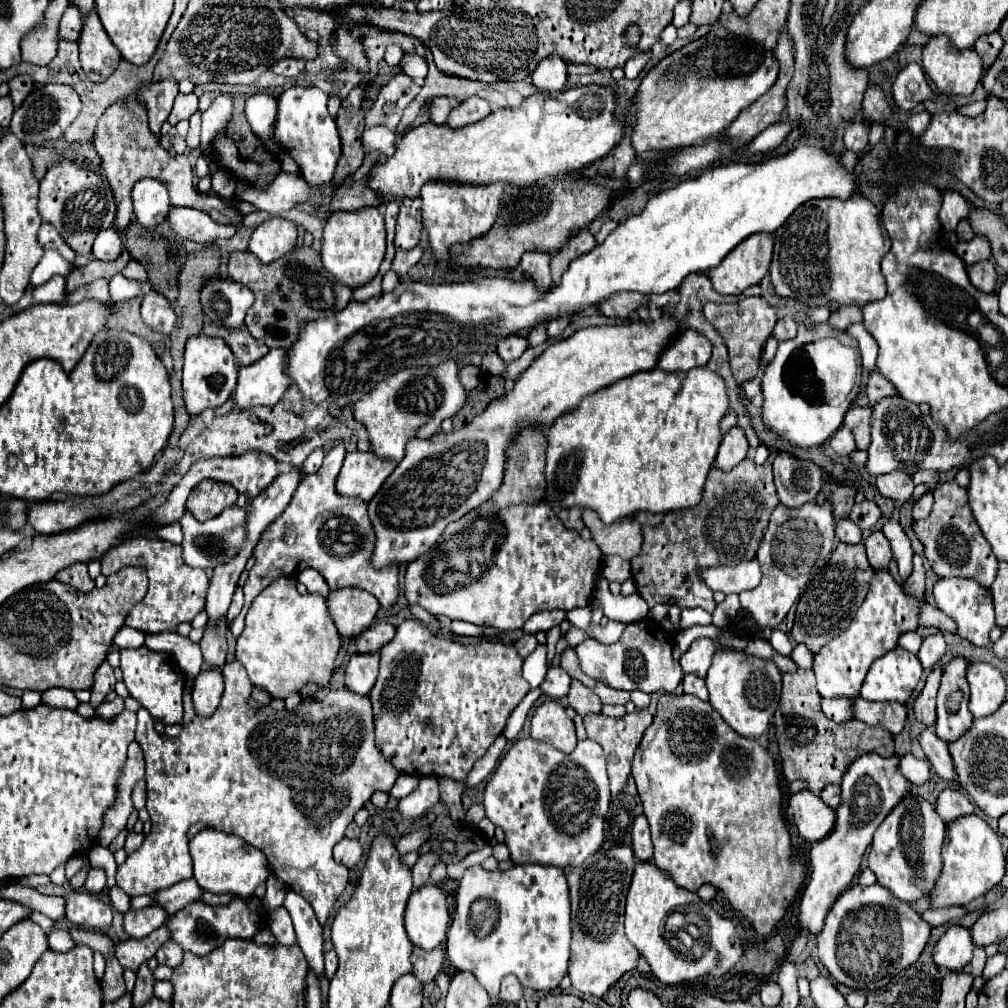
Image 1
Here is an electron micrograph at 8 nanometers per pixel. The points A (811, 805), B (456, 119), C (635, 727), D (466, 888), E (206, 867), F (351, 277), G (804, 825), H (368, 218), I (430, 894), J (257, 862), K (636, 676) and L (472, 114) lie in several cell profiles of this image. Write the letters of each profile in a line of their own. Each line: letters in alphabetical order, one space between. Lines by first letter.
A G
B L
C
D
E J
F H
I
K

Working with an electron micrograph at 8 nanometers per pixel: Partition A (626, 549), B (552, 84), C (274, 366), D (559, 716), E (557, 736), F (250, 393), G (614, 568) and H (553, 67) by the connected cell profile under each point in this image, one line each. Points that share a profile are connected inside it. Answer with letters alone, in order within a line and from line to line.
A
B H
C F
D E
G

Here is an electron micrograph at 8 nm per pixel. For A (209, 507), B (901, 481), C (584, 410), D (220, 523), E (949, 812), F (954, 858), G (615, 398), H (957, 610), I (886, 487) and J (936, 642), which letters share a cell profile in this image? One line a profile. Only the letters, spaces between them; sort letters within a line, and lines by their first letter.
A
B I
C G
D
E
F
H
J

